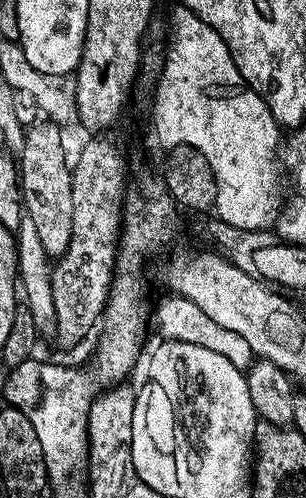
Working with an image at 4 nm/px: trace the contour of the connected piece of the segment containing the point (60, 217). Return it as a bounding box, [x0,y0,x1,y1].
[17,122,73,258]

